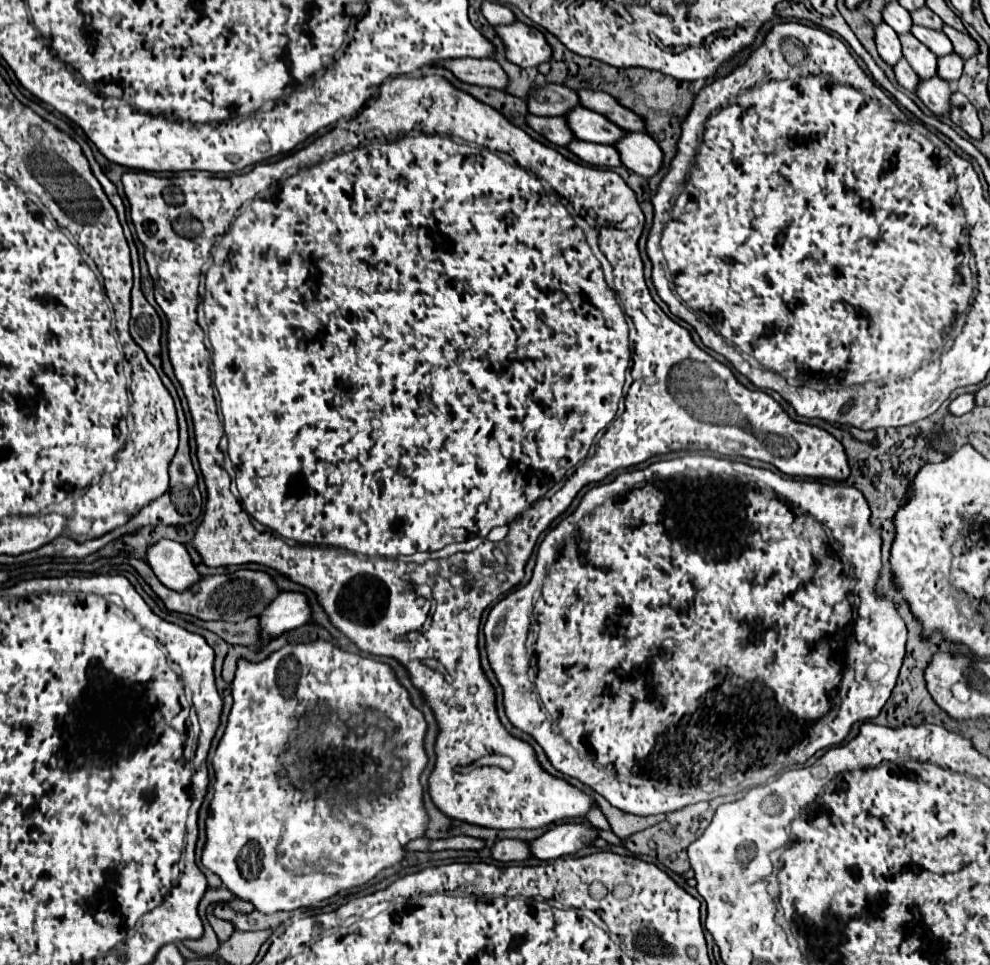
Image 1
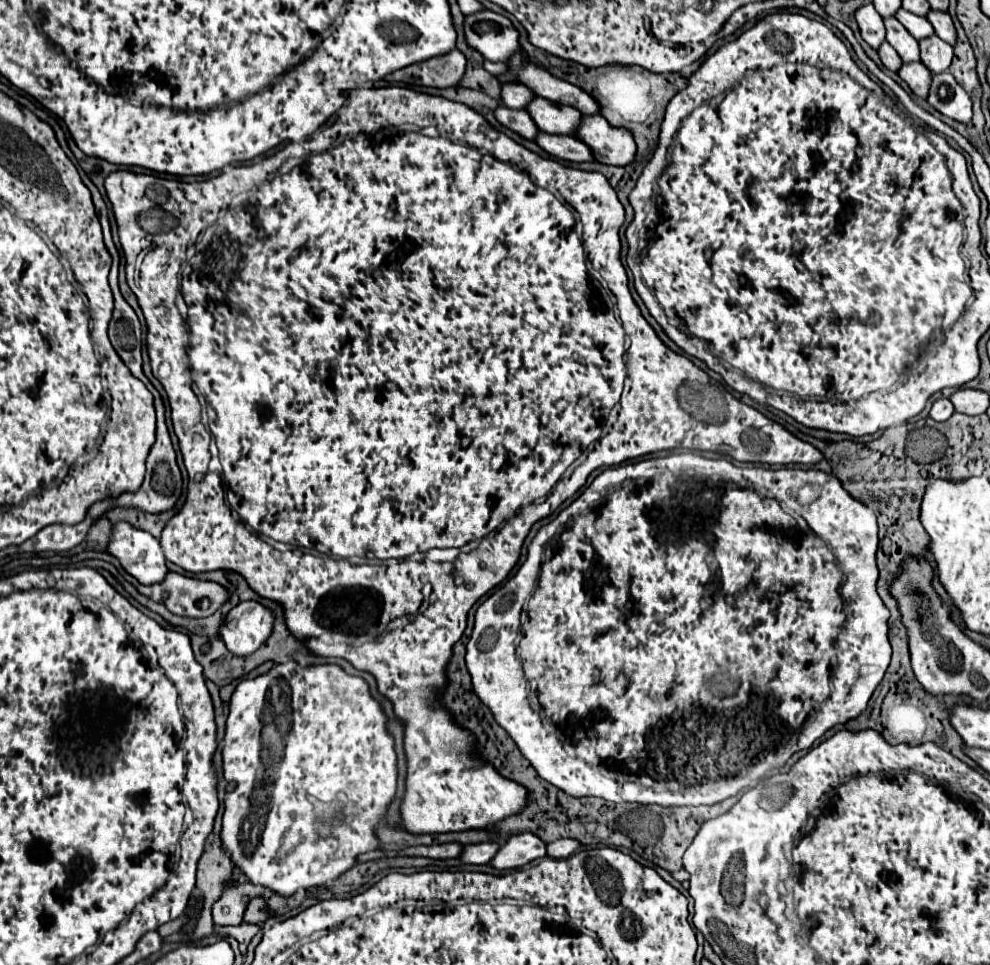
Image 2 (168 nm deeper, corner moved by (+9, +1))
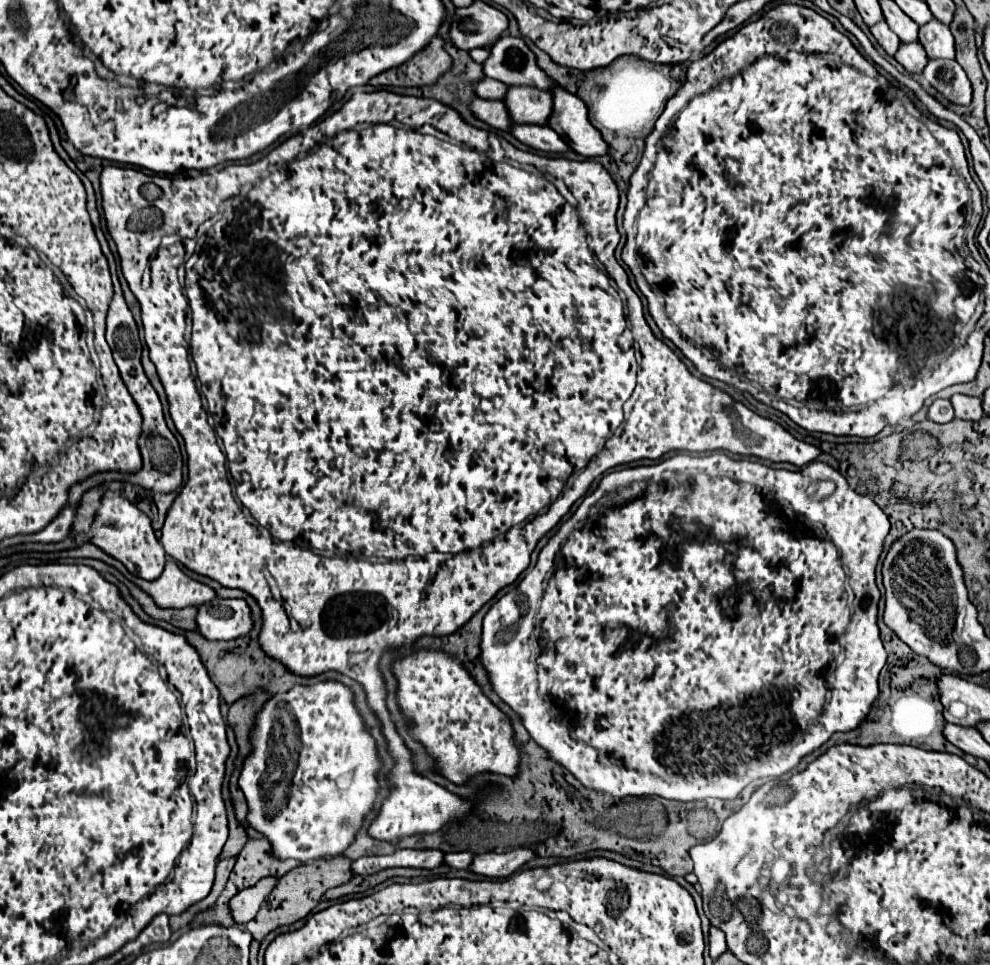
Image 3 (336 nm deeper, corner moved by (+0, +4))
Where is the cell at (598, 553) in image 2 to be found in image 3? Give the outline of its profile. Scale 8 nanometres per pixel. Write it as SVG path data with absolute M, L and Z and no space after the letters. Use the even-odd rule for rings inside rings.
M675 454L673 458L667 458L653 466L615 470L601 478L595 492L583 498L571 518L563 522L561 528L551 536L547 546L541 550L533 572L527 574L507 594L503 594L485 614L481 664L489 676L495 694L511 706L521 724L527 728L529 736L547 750L551 760L571 772L585 788L603 792L613 798L661 796L679 802L705 798L733 800L749 782L757 778L779 778L781 774L795 768L805 754L811 754L813 750L823 746L835 732L847 732L857 728L869 714L871 704L879 694L879 672L887 662L887 650L883 648L877 626L877 606L881 596L875 584L875 568L883 554L883 542L889 534L889 528L891 524L881 508L871 498L861 496L853 488L849 488L847 480L823 462L811 462L797 472L789 472L773 470L759 462L733 460L727 454L695 458L691 458L689 454ZM663 510L699 510L699 526L695 526L695 532L691 528L681 534L681 528L677 524L667 522ZM565 556L605 556L605 560L565 560ZM537 568L553 568L553 572L549 572L549 580L545 580L545 588L541 588L541 600L537 600L537 608L521 608L521 604L513 608L513 604L509 604L509 596L521 596L521 592L525 592L525 584L537 584ZM845 574L849 576L849 584L855 594L855 600L851 604L851 624L849 598L845 592Z

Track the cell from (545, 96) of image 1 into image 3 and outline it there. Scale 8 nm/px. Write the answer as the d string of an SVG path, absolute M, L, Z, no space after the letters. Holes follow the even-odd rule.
M483 78L481 82L473 84L475 92L479 98L487 98L487 100L505 100L505 92L507 92L507 84L501 84L493 78Z

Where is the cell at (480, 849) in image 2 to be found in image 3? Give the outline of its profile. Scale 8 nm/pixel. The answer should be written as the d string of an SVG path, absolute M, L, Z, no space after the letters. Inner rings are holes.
M451 852L451 854L445 854L445 864L453 866L453 868L469 868L471 862L473 862L473 854L471 852Z

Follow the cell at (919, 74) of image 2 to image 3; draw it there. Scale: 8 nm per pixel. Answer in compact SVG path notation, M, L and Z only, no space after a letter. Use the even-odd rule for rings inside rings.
M915 42L915 44L901 44L899 52L895 54L895 60L897 60L909 74L921 74L929 58L925 56L925 50L921 48L921 44Z

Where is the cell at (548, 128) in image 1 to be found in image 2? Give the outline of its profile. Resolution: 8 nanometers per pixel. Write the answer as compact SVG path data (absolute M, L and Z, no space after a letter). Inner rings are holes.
M500 105L500 107L494 109L494 117L496 117L496 121L500 125L504 125L506 129L518 133L524 139L532 139L538 133L538 129L534 127L532 119L524 111L516 111L516 109L508 109L508 107Z

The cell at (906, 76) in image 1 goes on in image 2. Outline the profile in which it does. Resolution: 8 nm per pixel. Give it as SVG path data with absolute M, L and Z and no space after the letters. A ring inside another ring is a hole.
M884 41L884 43L880 45L878 55L880 55L880 61L882 61L882 65L884 65L886 69L890 69L890 71L898 71L898 69L900 69L902 59L900 59L900 57L898 57L898 53L890 47L890 43L888 43L888 41Z

